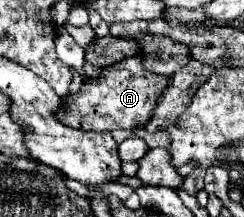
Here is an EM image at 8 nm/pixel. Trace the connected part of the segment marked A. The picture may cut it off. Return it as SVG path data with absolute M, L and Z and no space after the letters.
M128 57L112 67L106 67L100 77L84 79L80 93L66 95L66 109L58 113L58 119L74 129L84 131L114 131L114 129L138 129L144 127L152 117L158 101L162 99L164 89L168 87L168 77L144 71L144 65L138 57Z

